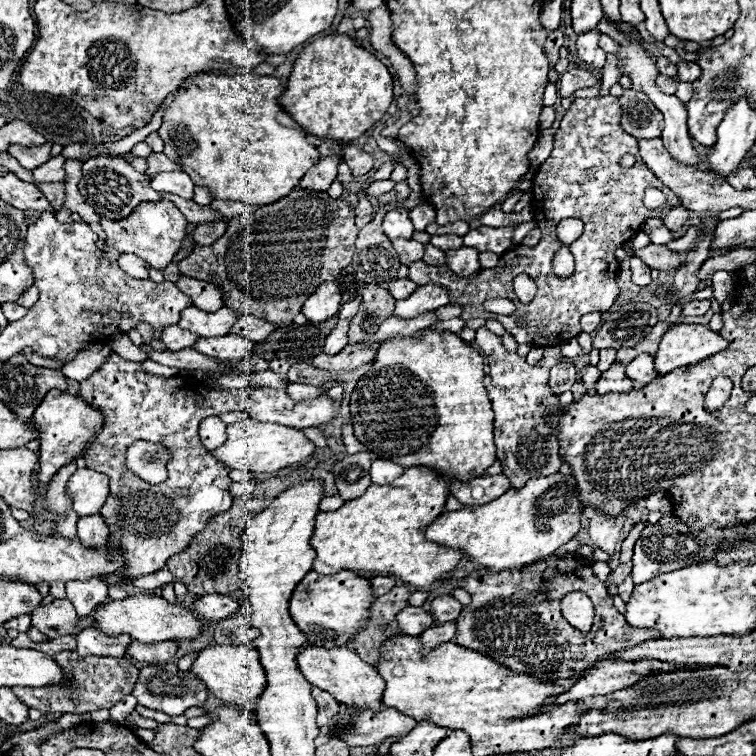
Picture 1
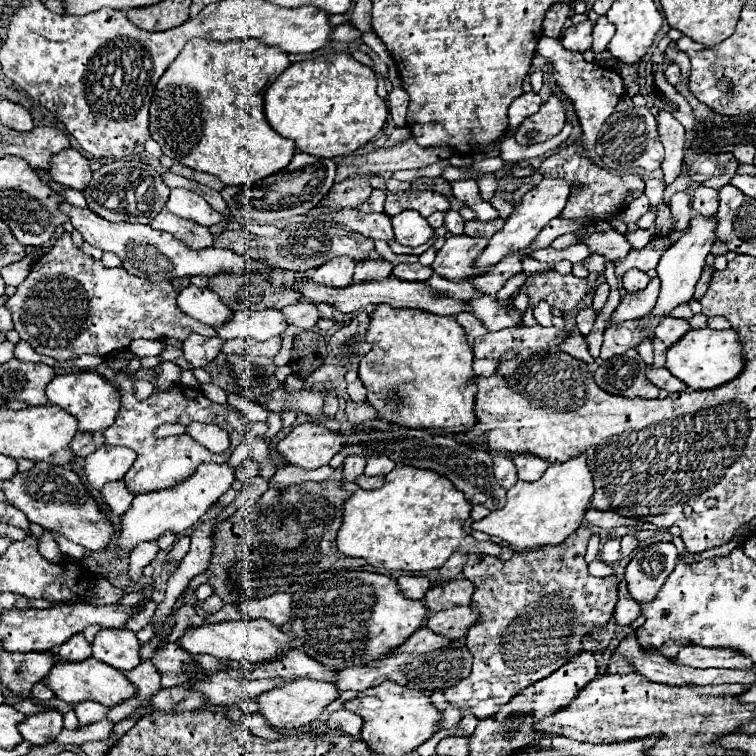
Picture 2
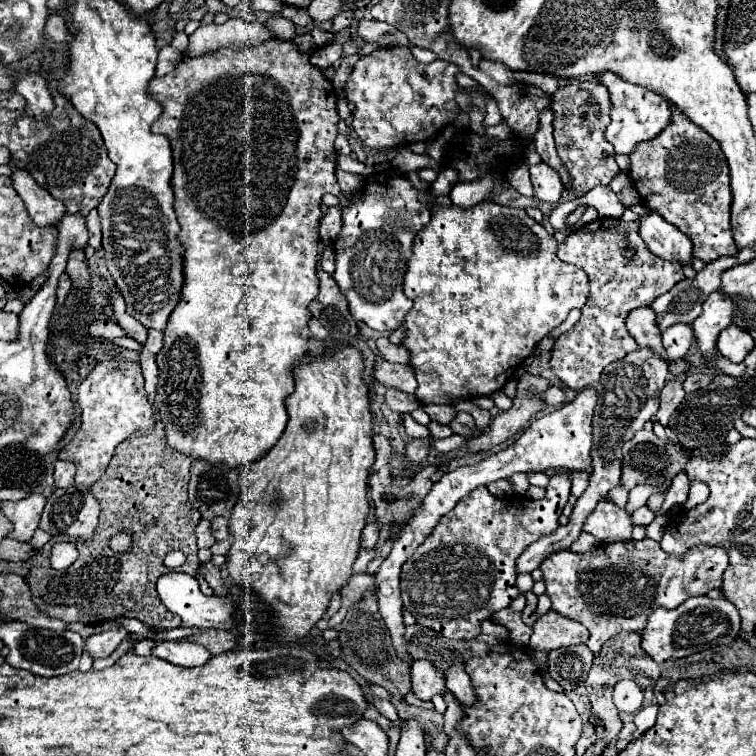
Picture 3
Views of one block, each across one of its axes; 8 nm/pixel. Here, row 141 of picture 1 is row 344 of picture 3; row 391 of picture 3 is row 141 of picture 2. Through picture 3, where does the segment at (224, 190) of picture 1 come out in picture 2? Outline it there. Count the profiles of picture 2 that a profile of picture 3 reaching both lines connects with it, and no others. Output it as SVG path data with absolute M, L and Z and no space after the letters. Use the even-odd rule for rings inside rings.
M204 38L188 40L182 52L176 56L176 60L168 66L168 70L156 84L150 106L150 136L174 162L206 174L214 174L226 186L248 184L266 178L268 174L276 174L276 170L288 166L288 162L296 154L296 146L292 140L280 136L268 124L264 116L264 90L288 66L288 54L284 54L282 50L266 48L254 38L222 44Z

